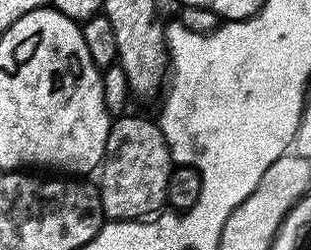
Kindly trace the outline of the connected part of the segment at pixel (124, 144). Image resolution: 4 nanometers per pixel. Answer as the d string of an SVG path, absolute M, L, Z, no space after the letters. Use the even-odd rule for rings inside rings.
M116 116L109 127L103 163L97 170L97 188L104 218L112 221L138 221L158 214L164 208L173 168L171 152L158 124L147 117Z

